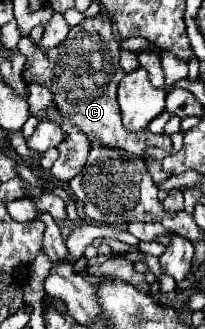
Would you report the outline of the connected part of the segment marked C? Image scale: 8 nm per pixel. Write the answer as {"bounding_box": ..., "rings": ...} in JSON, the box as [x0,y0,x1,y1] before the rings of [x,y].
{"bounding_box":[18,16,170,156],"rings":[[[94,16],[82,20],[76,28],[68,32],[68,38],[52,48],[52,50],[38,50],[30,38],[22,38],[18,42],[18,50],[26,54],[26,82],[38,82],[48,86],[54,94],[54,102],[58,104],[60,112],[72,120],[74,126],[90,138],[100,138],[102,146],[122,148],[136,156],[144,156],[148,148],[170,148],[170,138],[162,134],[152,134],[148,128],[140,132],[128,132],[122,124],[120,109],[116,102],[116,88],[124,70],[120,68],[120,46],[114,40],[112,24],[108,16]]]}

